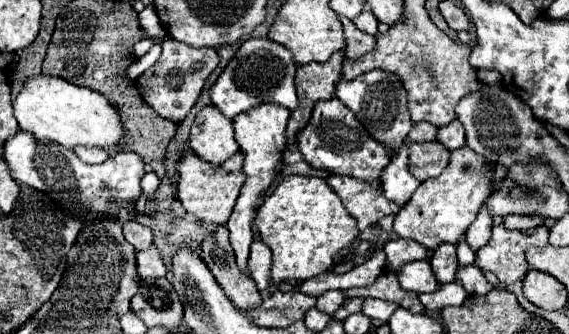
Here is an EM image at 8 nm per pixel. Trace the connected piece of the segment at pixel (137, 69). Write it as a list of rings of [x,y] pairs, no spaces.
[[[154,44],[147,54],[135,60],[127,69],[127,75],[130,79],[136,81],[141,74],[148,70],[161,55],[161,44]]]

